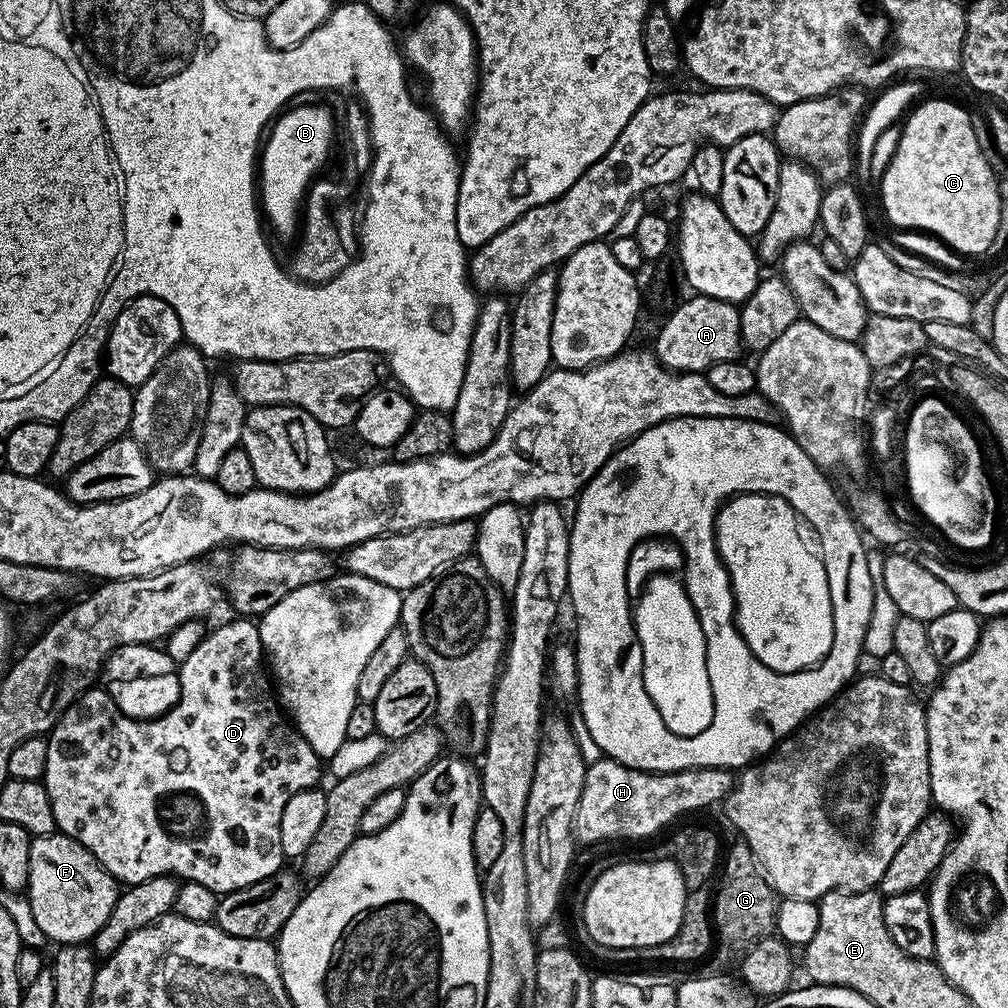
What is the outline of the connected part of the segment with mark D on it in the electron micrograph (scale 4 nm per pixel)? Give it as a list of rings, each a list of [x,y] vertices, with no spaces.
[[[235,619],[229,624],[222,625],[221,628],[214,629],[213,632],[211,629],[205,635],[204,641],[194,646],[194,650],[185,660],[179,661],[180,700],[165,716],[159,716],[156,720],[130,718],[122,714],[122,710],[111,695],[107,696],[100,686],[96,686],[78,697],[76,703],[70,705],[60,715],[60,720],[52,731],[47,733],[46,770],[42,783],[52,803],[57,829],[71,840],[79,842],[121,885],[131,886],[146,882],[150,878],[175,876],[177,881],[202,882],[202,886],[210,886],[212,892],[223,894],[245,888],[254,882],[262,882],[285,867],[286,857],[282,850],[280,833],[282,810],[286,810],[286,802],[290,802],[294,794],[317,787],[321,783],[319,780],[322,760],[289,723],[278,703],[277,693],[270,683],[270,676],[265,668],[266,653],[260,647],[259,627],[251,619]]]

